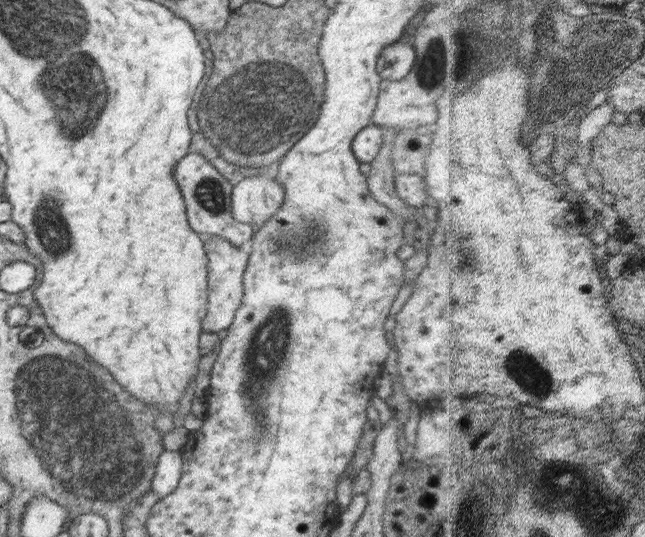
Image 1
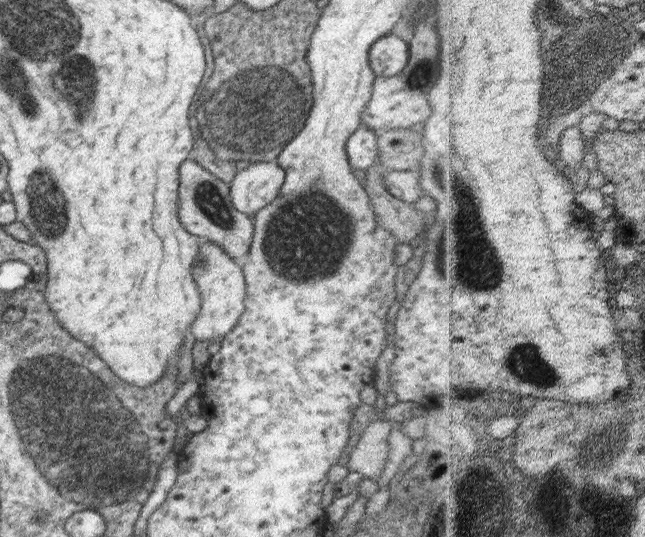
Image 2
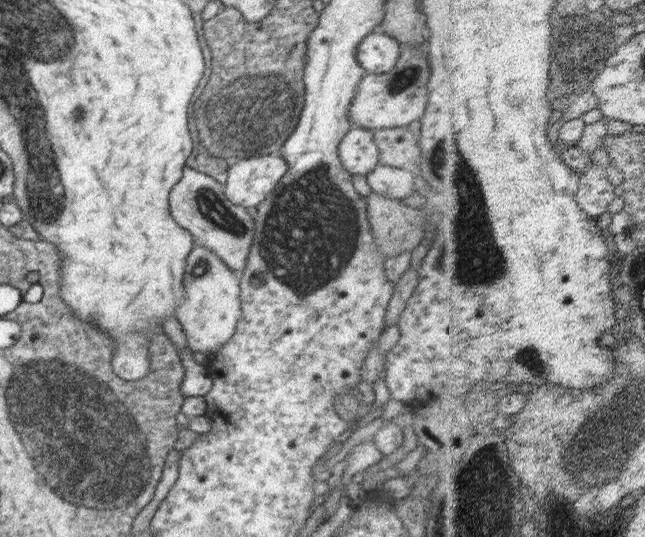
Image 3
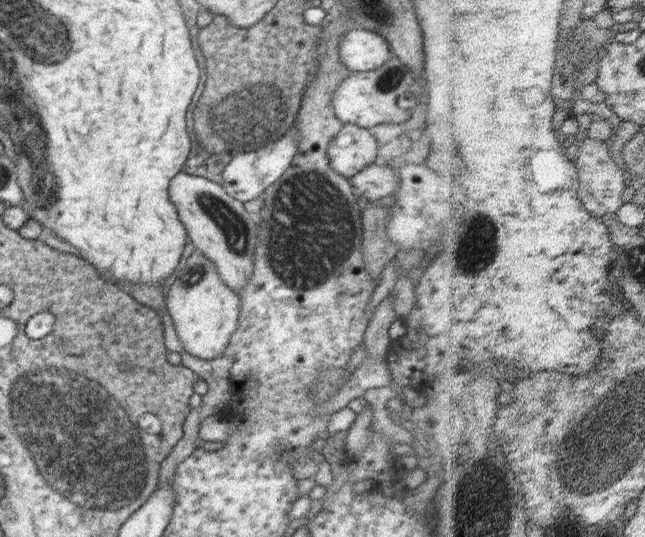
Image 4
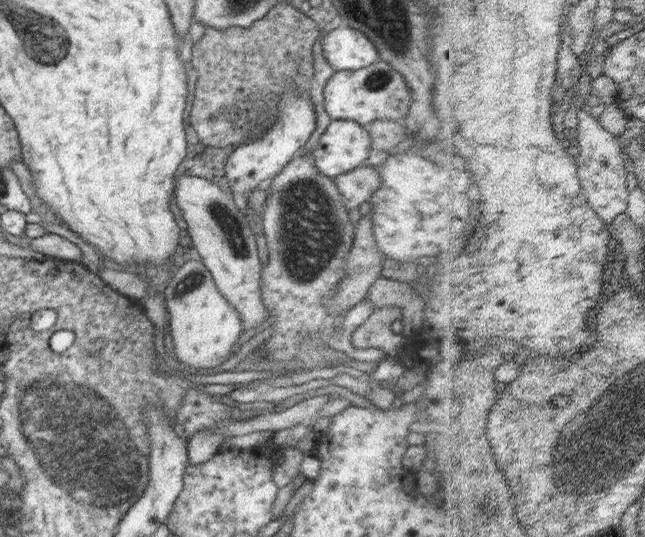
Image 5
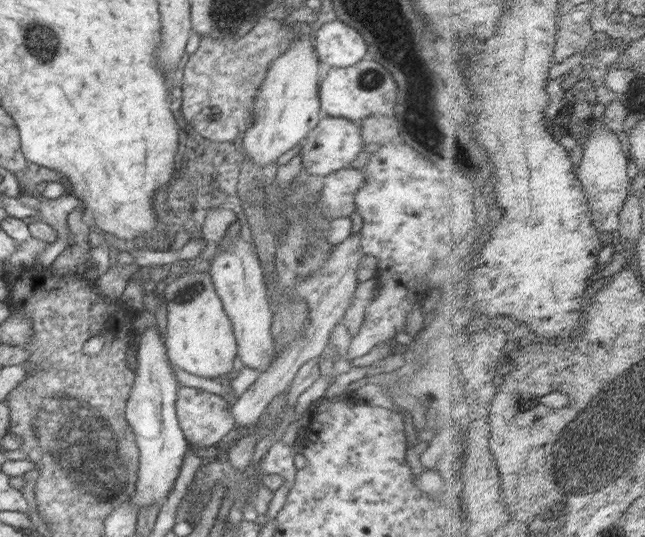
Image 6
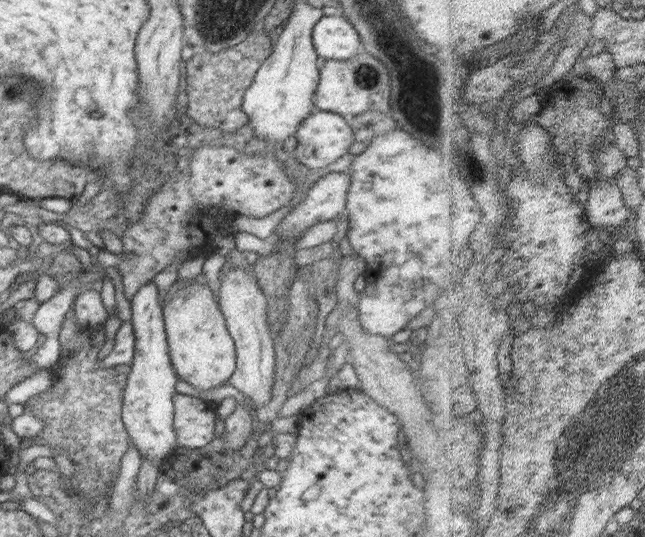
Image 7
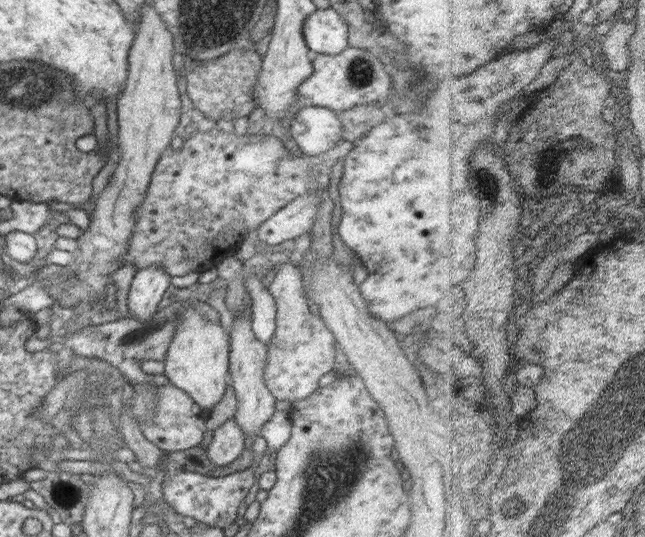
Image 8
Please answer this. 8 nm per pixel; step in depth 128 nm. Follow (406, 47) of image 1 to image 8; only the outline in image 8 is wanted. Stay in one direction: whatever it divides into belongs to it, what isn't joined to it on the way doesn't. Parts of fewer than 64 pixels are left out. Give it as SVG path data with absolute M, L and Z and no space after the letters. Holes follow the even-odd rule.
M332 7L316 9L304 19L303 38L313 55L338 55L349 46L349 26Z

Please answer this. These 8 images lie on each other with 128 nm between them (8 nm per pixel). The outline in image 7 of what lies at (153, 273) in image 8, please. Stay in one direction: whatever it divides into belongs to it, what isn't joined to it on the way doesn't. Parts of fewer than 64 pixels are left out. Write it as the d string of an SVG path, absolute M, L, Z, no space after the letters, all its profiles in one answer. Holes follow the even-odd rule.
M150 281L133 295L132 321L135 334L132 371L128 375L128 386L124 389L122 418L127 434L140 454L157 462L158 468L164 471L169 458L176 450L174 434L174 394L178 381L170 360L163 308L158 302L159 291L156 284Z

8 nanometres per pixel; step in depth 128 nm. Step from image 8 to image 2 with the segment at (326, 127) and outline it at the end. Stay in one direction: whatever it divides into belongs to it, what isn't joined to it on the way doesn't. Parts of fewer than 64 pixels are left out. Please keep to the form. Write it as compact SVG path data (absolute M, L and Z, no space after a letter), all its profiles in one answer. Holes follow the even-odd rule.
M359 126L346 141L346 154L353 170L367 171L378 156L378 135L375 130Z

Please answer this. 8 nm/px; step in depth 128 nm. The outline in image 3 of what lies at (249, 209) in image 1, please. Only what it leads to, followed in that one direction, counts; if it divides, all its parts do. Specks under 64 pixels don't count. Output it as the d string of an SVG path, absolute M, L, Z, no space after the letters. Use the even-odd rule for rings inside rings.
M279 151L242 158L228 169L226 198L245 209L257 207L276 188L287 168Z

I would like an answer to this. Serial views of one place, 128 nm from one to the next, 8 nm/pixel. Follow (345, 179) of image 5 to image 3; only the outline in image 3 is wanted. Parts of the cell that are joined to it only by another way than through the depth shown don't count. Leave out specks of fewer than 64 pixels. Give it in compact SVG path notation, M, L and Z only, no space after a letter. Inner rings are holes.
M380 164L366 175L366 180L373 192L394 199L414 194L420 182L419 177L414 176L408 169Z

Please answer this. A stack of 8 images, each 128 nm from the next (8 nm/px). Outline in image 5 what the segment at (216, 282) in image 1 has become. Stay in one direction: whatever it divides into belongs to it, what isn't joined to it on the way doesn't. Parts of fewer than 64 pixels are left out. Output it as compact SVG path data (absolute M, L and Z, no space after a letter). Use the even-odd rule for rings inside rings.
M184 256L180 264L182 267L176 272L163 294L166 310L169 312L169 333L172 336L172 344L174 344L173 354L180 362L188 364L192 371L216 368L229 359L232 346L236 344L244 330L242 320L238 312L220 295L211 273L204 267L202 260L197 262Z

